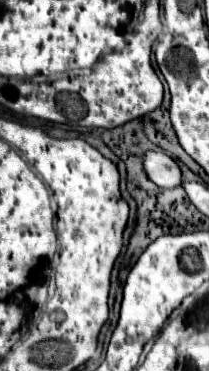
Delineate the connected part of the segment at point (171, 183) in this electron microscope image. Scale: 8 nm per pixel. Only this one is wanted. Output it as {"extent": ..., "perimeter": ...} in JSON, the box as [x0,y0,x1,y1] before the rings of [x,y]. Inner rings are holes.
{"extent":[144,151,182,189],"perimeter":[[[162,151],[146,153],[144,171],[148,179],[162,189],[176,189],[182,185],[182,171],[178,163],[174,163],[174,159]]]}

